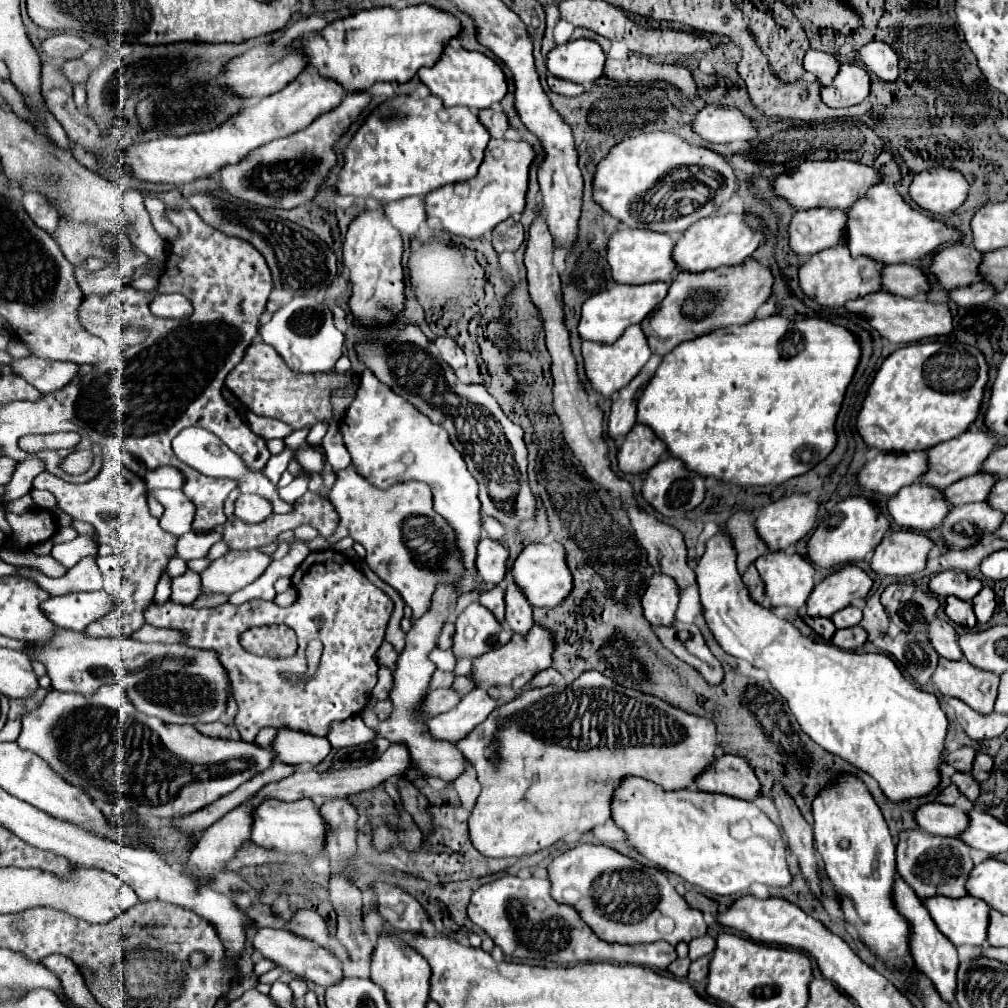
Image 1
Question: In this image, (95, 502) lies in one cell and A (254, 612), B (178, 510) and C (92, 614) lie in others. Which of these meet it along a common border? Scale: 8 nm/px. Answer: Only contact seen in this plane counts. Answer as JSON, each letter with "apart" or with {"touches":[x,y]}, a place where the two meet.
{"A":{"touches":[145,610]},"B":{"touches":[165,530]},"C":{"touches":[100,618]}}

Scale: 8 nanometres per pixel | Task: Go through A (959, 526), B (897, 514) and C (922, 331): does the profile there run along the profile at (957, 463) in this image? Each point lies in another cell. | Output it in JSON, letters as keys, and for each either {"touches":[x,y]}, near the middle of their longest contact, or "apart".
{"A":"apart","B":{"touches":[930,486]},"C":"apart"}

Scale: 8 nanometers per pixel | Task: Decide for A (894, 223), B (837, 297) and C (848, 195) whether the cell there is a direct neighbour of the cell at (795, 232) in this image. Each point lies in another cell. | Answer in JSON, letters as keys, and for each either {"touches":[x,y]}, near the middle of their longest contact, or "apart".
{"A":{"touches":[846,225]},"B":{"touches":[824,249]},"C":{"touches":[823,207]}}

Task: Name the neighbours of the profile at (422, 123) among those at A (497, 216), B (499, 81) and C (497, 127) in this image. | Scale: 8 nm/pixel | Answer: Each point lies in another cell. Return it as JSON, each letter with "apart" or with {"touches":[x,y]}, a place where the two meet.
{"A":{"touches":[468,179]},"B":{"touches":[451,106]},"C":{"touches":[482,125]}}

